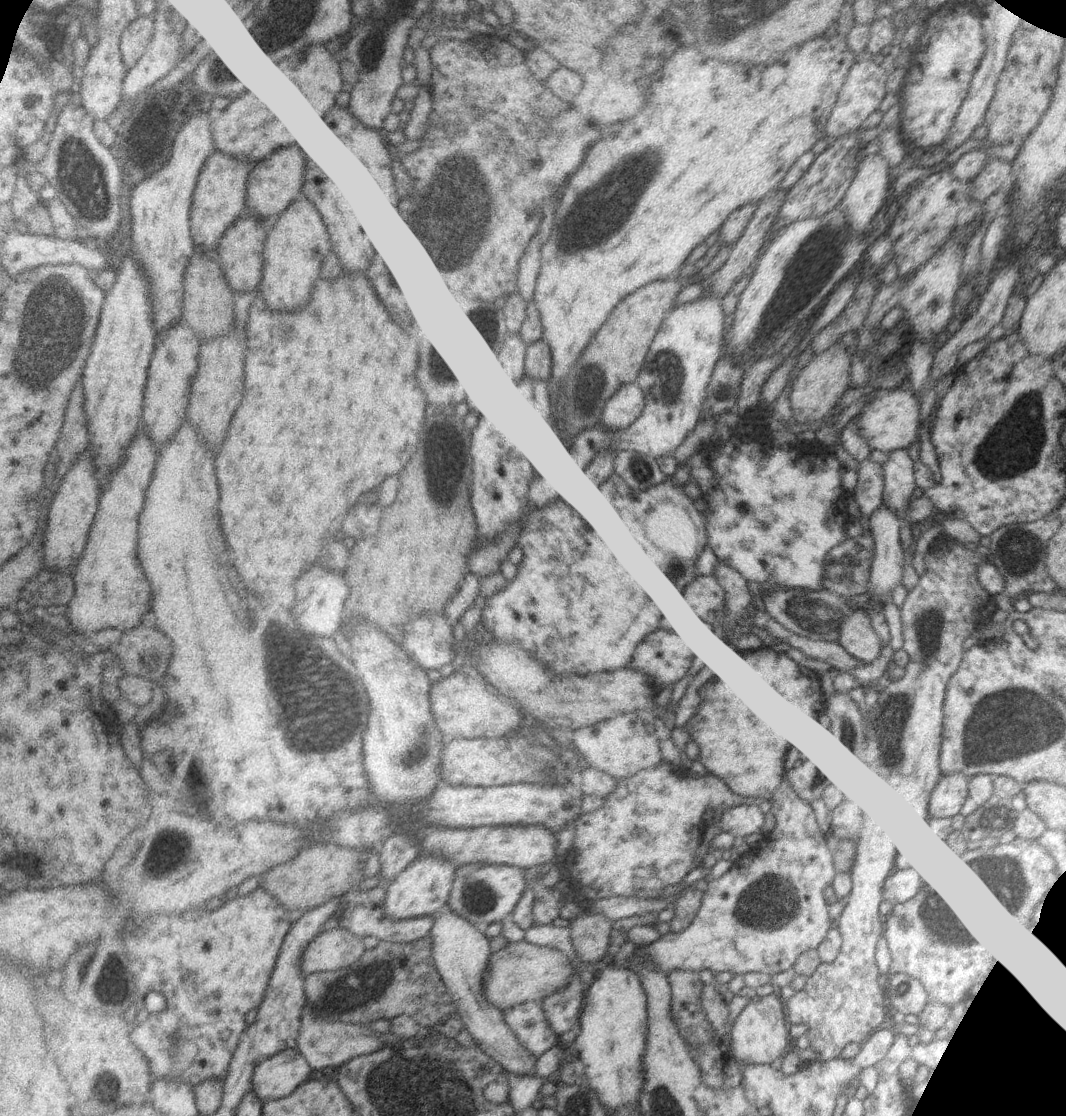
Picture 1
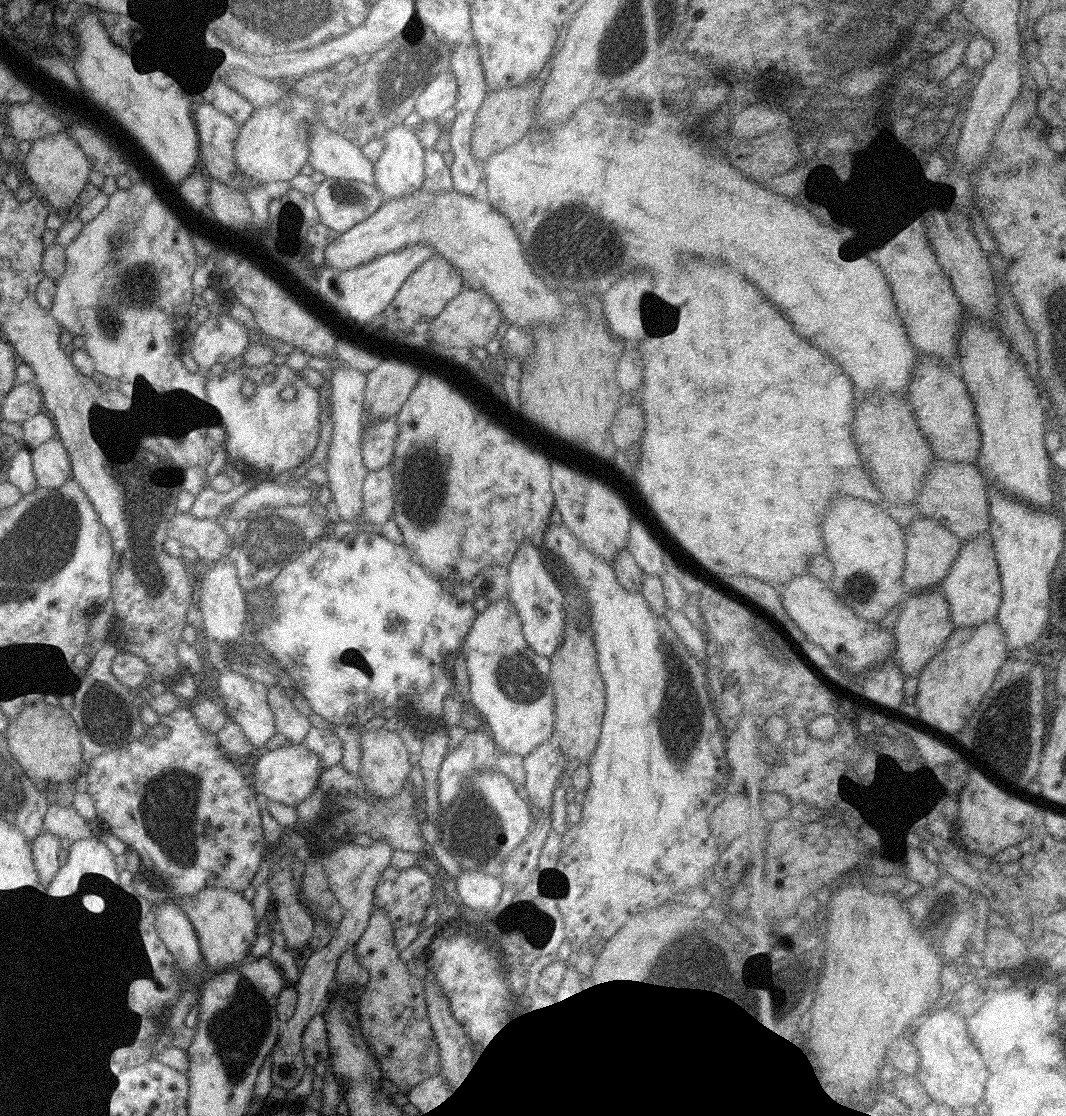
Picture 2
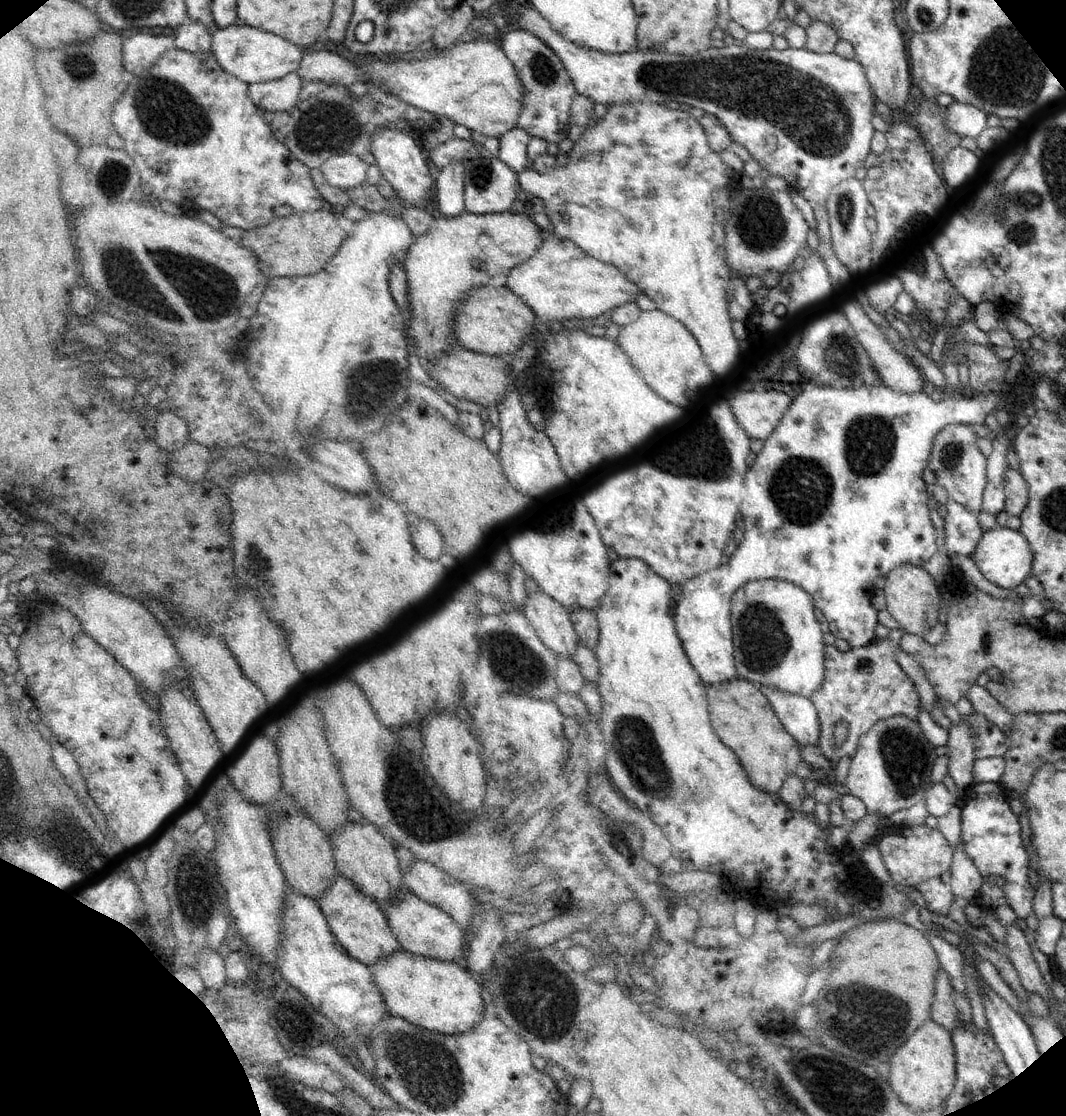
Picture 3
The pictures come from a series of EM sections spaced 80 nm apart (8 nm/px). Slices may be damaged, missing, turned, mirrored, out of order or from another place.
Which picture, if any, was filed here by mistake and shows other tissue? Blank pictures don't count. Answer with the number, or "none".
none

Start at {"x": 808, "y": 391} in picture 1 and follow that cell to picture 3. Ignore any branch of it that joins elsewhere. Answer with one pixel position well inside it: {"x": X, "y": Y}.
{"x": 912, "y": 596}

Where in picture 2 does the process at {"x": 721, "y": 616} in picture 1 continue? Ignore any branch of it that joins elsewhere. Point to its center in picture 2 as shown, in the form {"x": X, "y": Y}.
{"x": 378, "y": 492}

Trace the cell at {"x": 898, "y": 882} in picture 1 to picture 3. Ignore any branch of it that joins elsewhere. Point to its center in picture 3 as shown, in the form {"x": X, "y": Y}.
{"x": 964, "y": 119}

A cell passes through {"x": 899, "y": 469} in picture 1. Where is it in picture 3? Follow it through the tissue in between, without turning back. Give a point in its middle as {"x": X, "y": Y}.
{"x": 959, "y": 465}

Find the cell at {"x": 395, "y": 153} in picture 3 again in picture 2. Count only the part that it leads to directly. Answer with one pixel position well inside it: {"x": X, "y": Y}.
{"x": 398, "y": 172}

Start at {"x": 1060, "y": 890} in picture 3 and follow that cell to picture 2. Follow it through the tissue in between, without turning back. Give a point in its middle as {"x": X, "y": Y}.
{"x": 430, "y": 1097}

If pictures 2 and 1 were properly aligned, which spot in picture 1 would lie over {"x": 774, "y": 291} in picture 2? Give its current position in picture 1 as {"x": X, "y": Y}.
{"x": 211, "y": 545}

